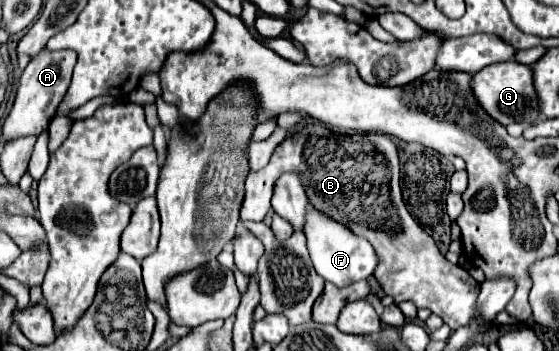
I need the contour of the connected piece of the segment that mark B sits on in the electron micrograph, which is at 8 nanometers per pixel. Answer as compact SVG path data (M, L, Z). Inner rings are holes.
M322 123L304 125L274 149L270 163L264 169L248 175L246 197L240 209L242 221L262 221L270 209L274 179L278 179L282 171L294 171L300 175L312 207L332 215L332 219L338 219L340 223L346 223L346 227L356 235L366 237L374 245L382 257L374 277L386 295L394 297L396 305L412 301L418 309L426 307L442 317L452 331L468 327L476 319L480 285L470 279L466 269L448 263L438 251L434 239L408 213L398 183L398 147L388 135L346 135L334 133Z

